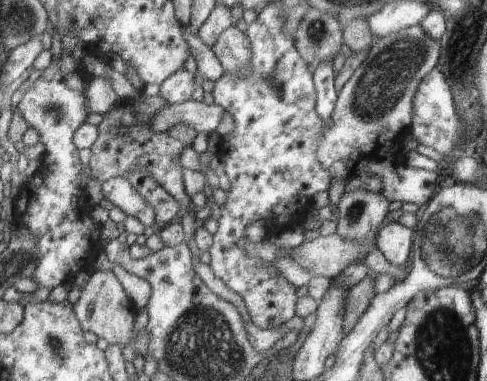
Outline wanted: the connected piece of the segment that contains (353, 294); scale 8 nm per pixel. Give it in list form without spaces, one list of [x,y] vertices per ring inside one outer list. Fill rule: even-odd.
[[[371,273],[357,285],[354,284],[349,290],[345,302],[345,334],[355,327],[356,321],[367,311],[372,297],[376,295],[373,276],[374,273]]]

